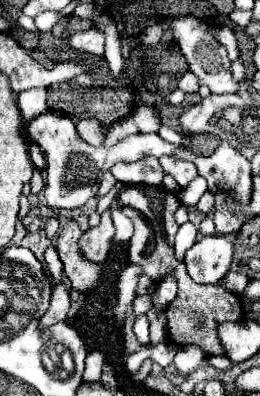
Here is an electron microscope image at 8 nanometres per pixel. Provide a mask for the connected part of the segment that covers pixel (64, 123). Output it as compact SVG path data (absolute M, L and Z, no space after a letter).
M45 112L37 116L35 120L29 122L27 126L27 136L31 142L39 144L45 160L47 160L47 184L45 184L45 200L51 210L61 210L61 208L79 208L83 206L91 196L97 194L101 176L105 170L109 170L117 162L139 162L147 156L175 156L177 148L171 142L165 142L159 134L135 134L125 140L121 140L113 148L103 148L103 146L91 146L83 142L77 132L75 132L75 122L63 114L57 112Z

